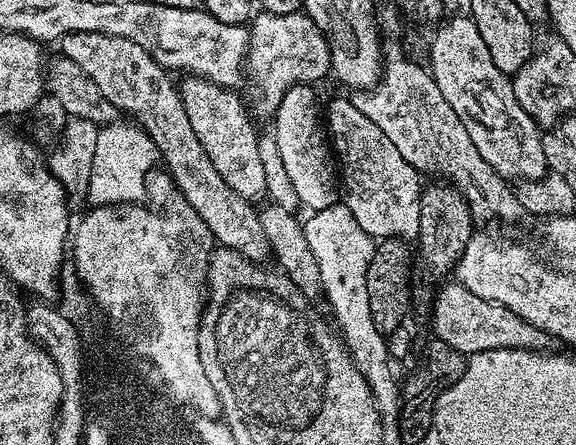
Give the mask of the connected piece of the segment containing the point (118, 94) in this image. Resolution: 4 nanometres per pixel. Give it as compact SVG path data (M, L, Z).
M66 34L58 41L59 51L72 62L77 63L82 71L98 85L98 90L106 94L106 98L111 102L117 113L131 118L144 133L154 142L156 151L162 164L172 171L172 180L176 183L179 195L191 205L202 222L210 226L212 239L221 248L233 248L238 254L242 254L247 260L264 262L269 259L268 243L266 234L262 234L262 222L260 213L254 207L253 201L243 200L230 186L226 186L226 181L214 170L214 165L210 163L210 158L206 155L206 150L202 150L202 142L198 142L198 137L190 127L190 118L186 118L186 110L182 106L177 85L172 84L171 75L166 74L166 69L150 55L138 42L130 42L130 38L118 38L110 34Z

